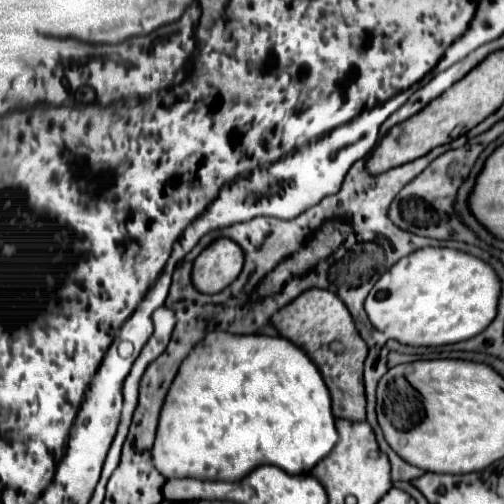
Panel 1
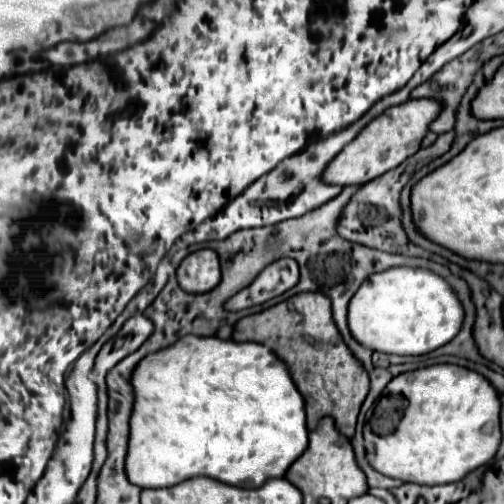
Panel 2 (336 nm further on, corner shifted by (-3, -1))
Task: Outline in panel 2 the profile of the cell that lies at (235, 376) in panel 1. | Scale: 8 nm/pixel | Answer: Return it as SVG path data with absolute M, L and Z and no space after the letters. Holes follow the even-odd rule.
M186 335L176 345L142 359L134 369L132 387L136 401L130 417L126 475L142 489L170 487L198 475L254 489L270 477L284 477L286 469L306 451L304 397L298 393L286 363L260 343Z

